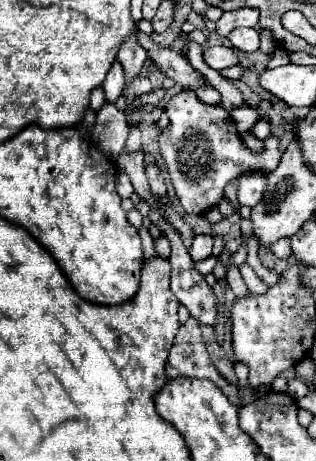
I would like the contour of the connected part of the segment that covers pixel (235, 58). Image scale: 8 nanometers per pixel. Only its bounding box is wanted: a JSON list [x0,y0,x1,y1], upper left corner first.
[204,47,240,69]

